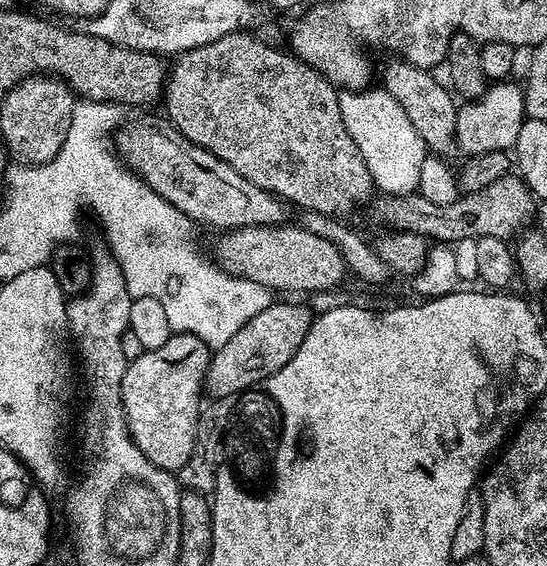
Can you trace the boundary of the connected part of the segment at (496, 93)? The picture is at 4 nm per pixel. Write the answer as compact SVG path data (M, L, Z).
M512 79L493 82L485 89L479 100L462 103L457 110L455 134L456 151L465 152L466 157L478 156L484 152L504 152L512 149L519 138L519 126L525 119L525 90Z

